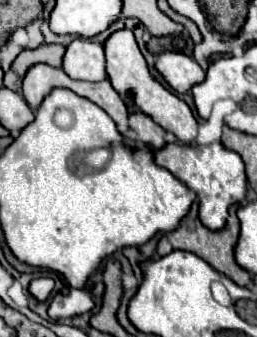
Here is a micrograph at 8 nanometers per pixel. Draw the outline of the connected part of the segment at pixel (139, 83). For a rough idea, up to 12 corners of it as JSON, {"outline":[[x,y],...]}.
{"outline":[[133,32],[105,40],[107,78],[183,144],[195,142],[189,106],[147,70]]}

